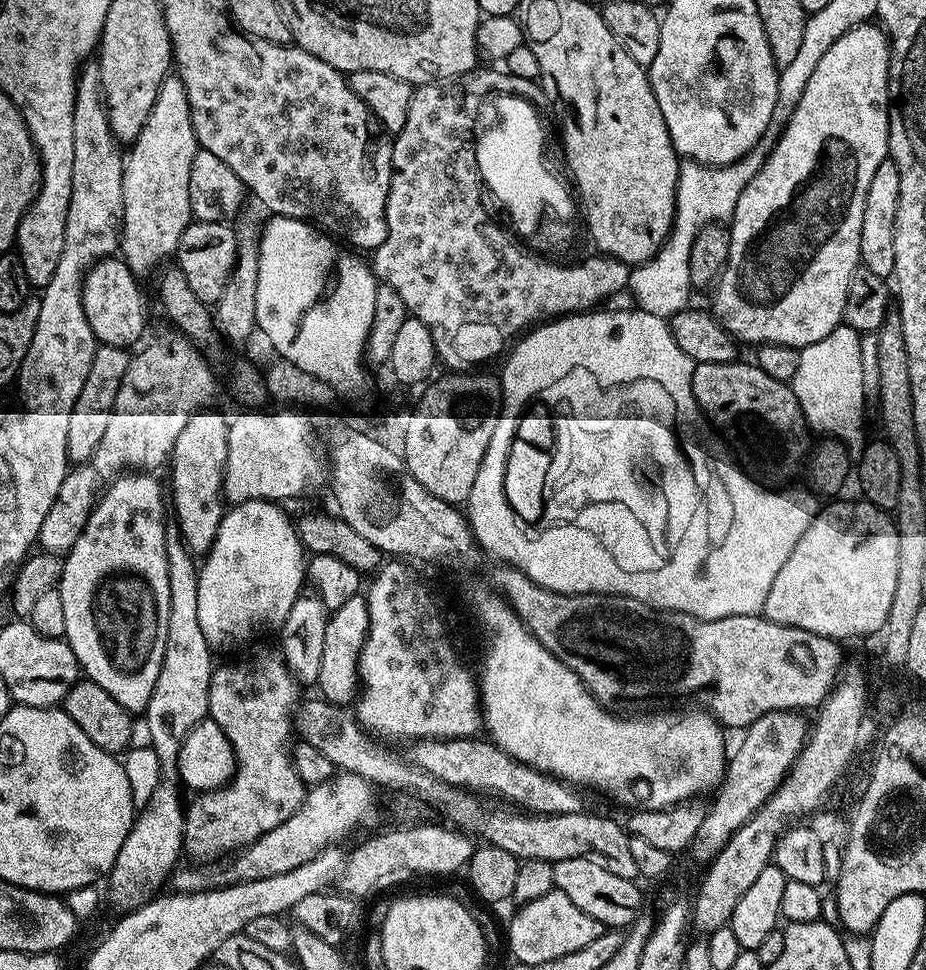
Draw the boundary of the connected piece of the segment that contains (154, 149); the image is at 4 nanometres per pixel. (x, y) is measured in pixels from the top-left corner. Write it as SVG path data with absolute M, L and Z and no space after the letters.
M169 74L164 79L158 90L158 98L154 102L154 110L150 118L146 118L146 126L142 126L131 148L132 153L129 151L124 161L122 178L124 221L120 227L118 252L129 270L136 277L144 278L147 272L155 273L161 265L176 256L176 247L180 244L182 234L194 220L190 206L190 166L194 166L194 158L197 152L201 151L201 147L194 132L190 102L186 98L186 90L179 76Z

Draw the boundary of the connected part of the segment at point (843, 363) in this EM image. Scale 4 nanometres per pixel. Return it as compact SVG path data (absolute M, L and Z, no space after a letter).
M845 323L830 330L822 342L814 342L810 346L799 349L800 361L794 378L790 381L792 392L802 406L804 420L813 433L824 432L825 437L835 438L841 442L852 440L851 447L856 450L863 449L866 443L864 436L864 360L860 357L861 333Z

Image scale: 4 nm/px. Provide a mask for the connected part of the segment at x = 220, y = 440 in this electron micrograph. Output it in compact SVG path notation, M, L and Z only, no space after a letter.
M201 410L191 417L189 424L178 440L174 443L173 452L170 459L172 466L172 492L170 488L170 502L176 506L176 516L180 519L180 529L178 535L184 541L193 557L203 558L207 556L214 538L218 534L218 528L226 511L226 501L224 498L224 471L226 470L226 454L228 453L228 425L229 417L223 416L214 410Z

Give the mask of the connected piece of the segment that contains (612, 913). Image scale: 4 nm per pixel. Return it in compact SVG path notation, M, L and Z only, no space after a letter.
M590 857L562 858L562 862L553 864L555 891L566 894L582 914L590 914L608 930L624 930L631 926L636 917L641 915L644 900L640 897L639 883L636 880L618 878L618 874L610 874L603 862Z

